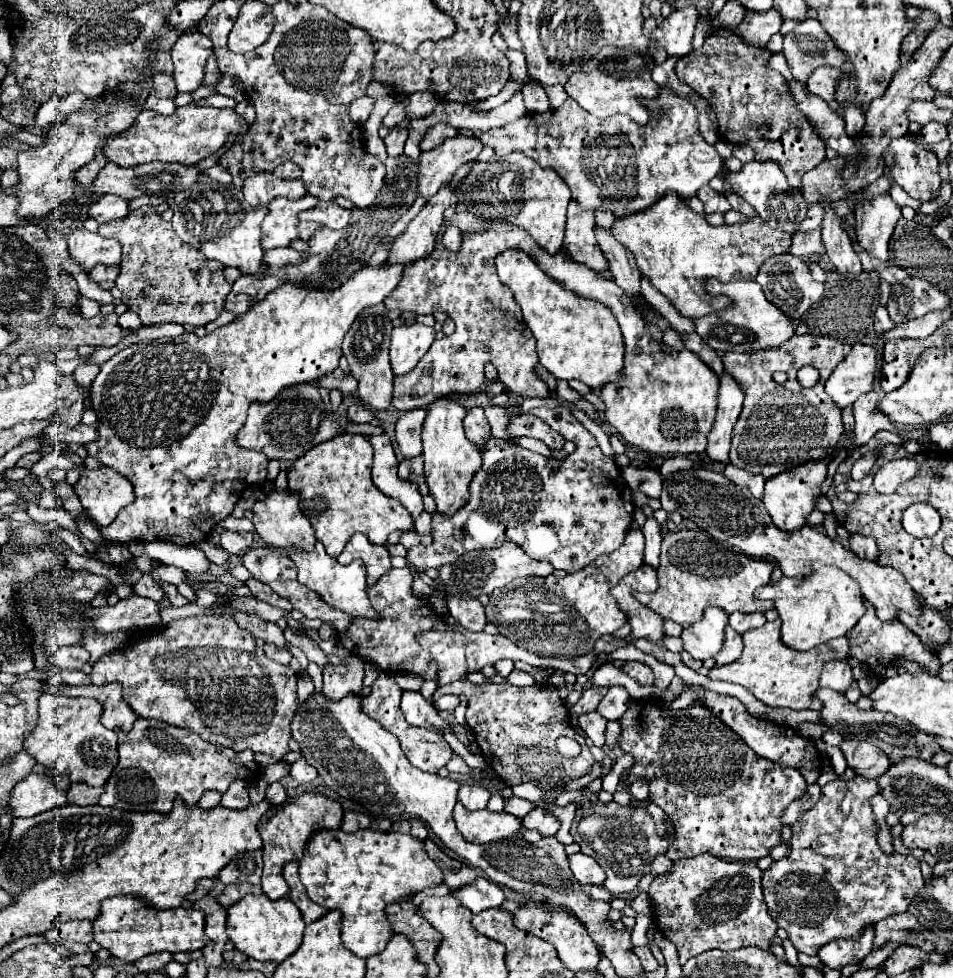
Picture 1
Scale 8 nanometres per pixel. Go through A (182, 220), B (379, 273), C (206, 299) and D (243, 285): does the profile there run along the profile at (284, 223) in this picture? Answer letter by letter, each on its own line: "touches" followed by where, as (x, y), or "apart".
A: touches (261, 229)
B: apart
C: apart
D: touches (277, 247)

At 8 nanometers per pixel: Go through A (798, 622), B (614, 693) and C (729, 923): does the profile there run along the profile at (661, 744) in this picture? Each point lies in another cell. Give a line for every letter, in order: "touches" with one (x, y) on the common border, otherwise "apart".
A: apart
B: touches (627, 709)
C: touches (715, 856)

